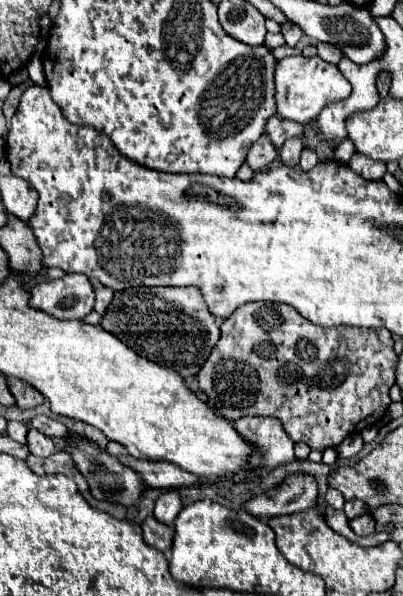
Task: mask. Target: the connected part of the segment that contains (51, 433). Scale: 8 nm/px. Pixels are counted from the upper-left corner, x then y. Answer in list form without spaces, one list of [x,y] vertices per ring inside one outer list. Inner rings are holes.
[[[46,415],[34,417],[30,425],[32,425],[34,429],[42,431],[44,435],[48,435],[48,437],[52,437],[52,439],[58,439],[58,441],[60,441],[64,435],[68,435],[68,433],[70,433],[62,423],[58,423],[58,421],[56,421],[56,419],[52,419],[52,417],[46,417]]]

